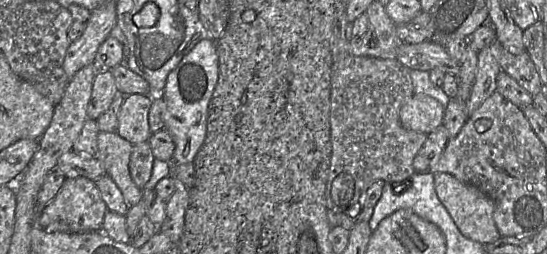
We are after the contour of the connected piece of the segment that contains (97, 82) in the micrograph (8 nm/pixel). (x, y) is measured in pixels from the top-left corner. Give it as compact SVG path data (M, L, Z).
M100 69L94 78L87 107L87 119L97 120L109 108L118 94L112 71Z

